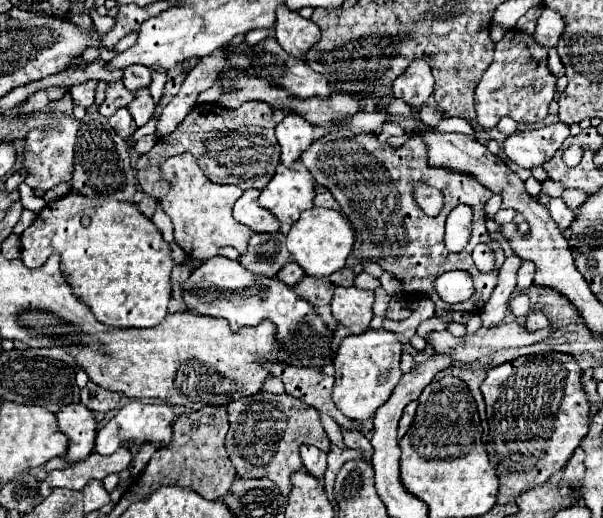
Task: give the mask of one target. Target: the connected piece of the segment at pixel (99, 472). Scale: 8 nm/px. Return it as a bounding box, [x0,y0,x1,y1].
[46,448,132,490]

